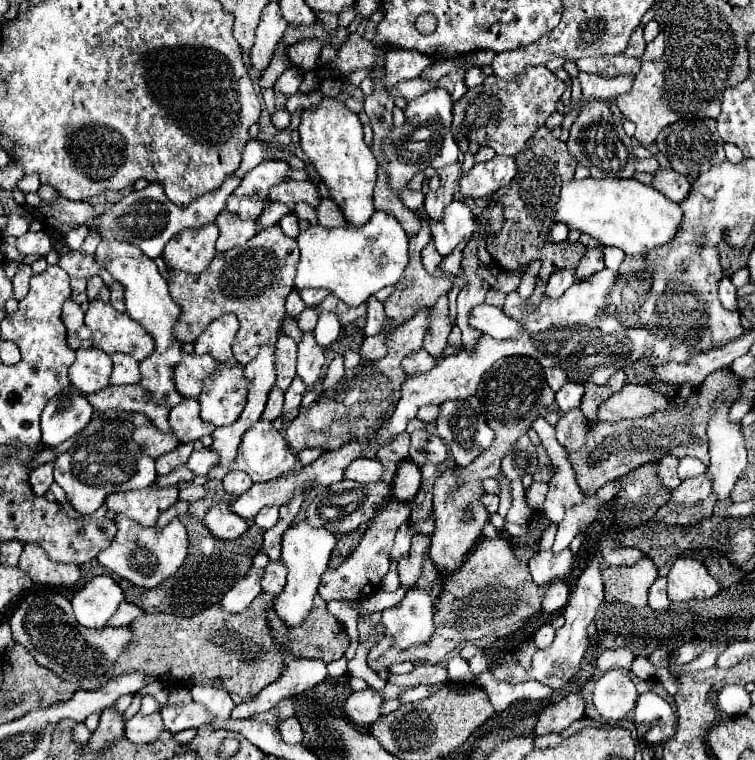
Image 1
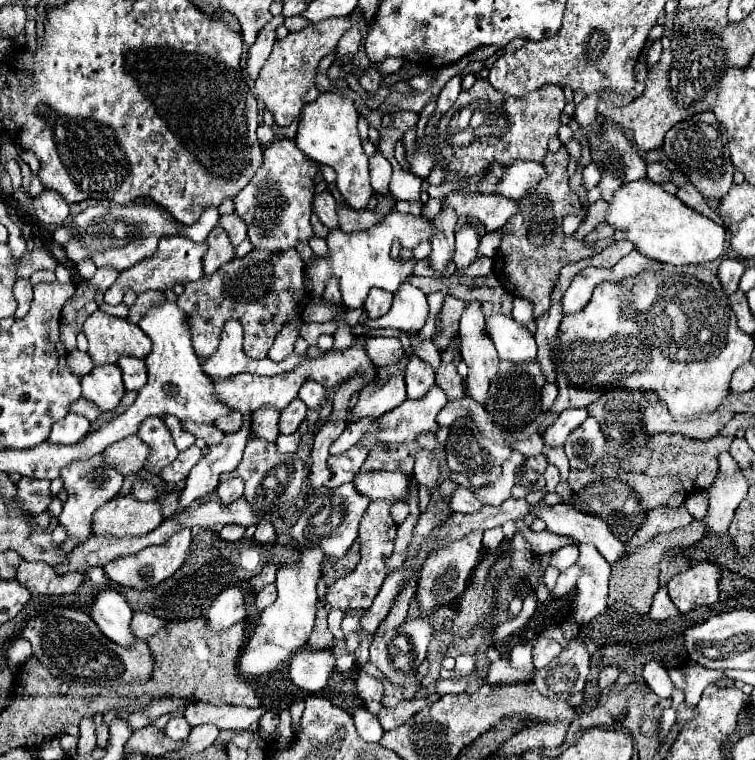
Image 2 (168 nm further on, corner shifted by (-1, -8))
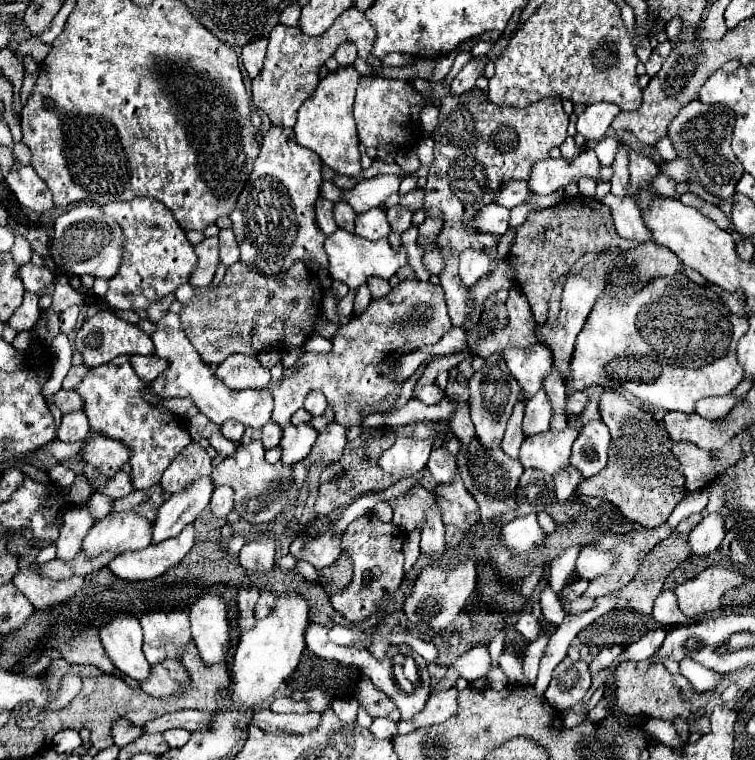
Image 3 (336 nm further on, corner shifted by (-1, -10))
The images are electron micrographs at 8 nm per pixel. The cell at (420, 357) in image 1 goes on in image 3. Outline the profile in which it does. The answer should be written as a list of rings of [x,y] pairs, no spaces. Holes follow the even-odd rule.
[[[425,385],[425,387],[421,387],[421,391],[417,391],[415,397],[427,405],[437,405],[445,399],[445,393],[437,385]]]

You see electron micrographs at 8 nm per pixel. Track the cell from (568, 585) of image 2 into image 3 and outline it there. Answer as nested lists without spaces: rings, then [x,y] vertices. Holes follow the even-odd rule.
[[[587,545],[581,549],[575,571],[583,579],[597,579],[597,577],[605,575],[613,565],[615,565],[613,551],[605,551],[595,545]]]

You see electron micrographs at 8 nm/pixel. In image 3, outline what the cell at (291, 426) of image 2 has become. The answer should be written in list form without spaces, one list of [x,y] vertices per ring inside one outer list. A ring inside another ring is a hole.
[[[307,423],[301,425],[289,425],[283,429],[281,437],[281,463],[293,465],[301,459],[305,459],[317,439],[317,431],[309,427]]]

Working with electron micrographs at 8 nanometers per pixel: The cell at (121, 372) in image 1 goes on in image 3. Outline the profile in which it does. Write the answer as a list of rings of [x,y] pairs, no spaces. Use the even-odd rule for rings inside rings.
[[[133,355],[131,365],[133,365],[135,373],[147,383],[151,383],[159,373],[163,373],[167,369],[167,361],[155,357],[155,355],[145,355],[145,357],[143,355]]]

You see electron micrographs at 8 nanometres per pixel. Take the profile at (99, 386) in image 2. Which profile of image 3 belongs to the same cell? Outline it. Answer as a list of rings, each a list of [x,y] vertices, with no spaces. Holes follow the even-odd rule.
[[[127,355],[115,357],[107,365],[89,369],[81,383],[75,387],[75,391],[83,397],[83,413],[87,415],[91,429],[129,447],[129,477],[133,489],[149,489],[157,485],[169,463],[185,449],[187,441],[191,441],[191,435],[187,439],[187,423],[181,417],[169,413],[161,403],[153,405],[143,399],[143,389],[151,391],[151,383],[139,379]]]

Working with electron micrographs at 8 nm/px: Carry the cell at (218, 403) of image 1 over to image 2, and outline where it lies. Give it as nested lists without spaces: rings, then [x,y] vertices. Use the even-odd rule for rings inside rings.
[[[231,411],[231,413],[223,415],[223,417],[219,417],[213,425],[215,425],[217,429],[221,429],[223,433],[231,433],[231,431],[239,431],[241,419],[243,419],[243,415],[241,415],[239,411]]]

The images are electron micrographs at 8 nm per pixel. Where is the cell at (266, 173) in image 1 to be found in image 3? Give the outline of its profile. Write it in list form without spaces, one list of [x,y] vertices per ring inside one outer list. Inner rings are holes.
[[[271,125],[263,133],[261,153],[253,163],[249,183],[239,195],[235,211],[229,215],[241,261],[269,277],[285,273],[295,261],[313,261],[319,267],[327,267],[329,261],[323,249],[325,233],[315,221],[315,203],[323,183],[321,167],[323,163],[315,151],[295,143],[293,129]]]

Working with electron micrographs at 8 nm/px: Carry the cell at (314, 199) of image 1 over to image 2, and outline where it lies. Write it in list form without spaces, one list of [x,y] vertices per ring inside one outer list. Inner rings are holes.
[[[329,191],[317,193],[313,197],[313,213],[319,217],[319,221],[329,227],[329,229],[337,229],[337,213],[335,213],[335,199]]]

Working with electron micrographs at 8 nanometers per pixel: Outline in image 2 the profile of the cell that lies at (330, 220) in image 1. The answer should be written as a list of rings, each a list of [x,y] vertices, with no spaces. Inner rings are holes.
[[[337,201],[337,217],[339,217],[339,229],[345,233],[369,229],[373,223],[379,223],[383,219],[383,215],[375,215],[371,211],[353,211],[339,201]]]

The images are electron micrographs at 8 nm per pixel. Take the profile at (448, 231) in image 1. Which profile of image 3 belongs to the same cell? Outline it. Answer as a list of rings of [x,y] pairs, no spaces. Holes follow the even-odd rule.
[[[467,249],[463,255],[459,255],[459,275],[465,287],[475,285],[493,267],[495,267],[495,261],[483,251]]]

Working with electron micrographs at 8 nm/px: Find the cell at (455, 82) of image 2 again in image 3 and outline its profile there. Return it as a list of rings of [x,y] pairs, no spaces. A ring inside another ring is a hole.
[[[473,57],[459,73],[457,77],[451,81],[451,93],[453,95],[463,95],[469,89],[475,87],[475,81],[485,73],[485,65],[487,65],[487,57]]]

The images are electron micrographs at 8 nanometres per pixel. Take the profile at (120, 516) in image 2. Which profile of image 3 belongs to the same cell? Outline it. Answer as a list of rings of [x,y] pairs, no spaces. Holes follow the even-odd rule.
[[[119,513],[119,515],[107,515],[103,521],[97,521],[91,531],[87,533],[87,537],[83,539],[83,553],[97,557],[99,553],[129,553],[129,551],[139,551],[145,549],[151,543],[151,523],[147,519],[143,519],[141,515],[135,513]]]

